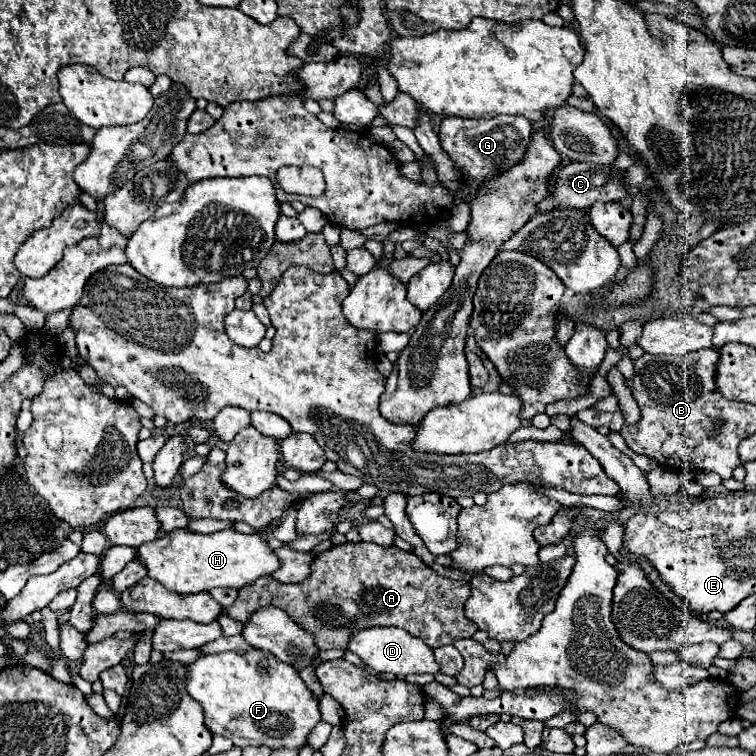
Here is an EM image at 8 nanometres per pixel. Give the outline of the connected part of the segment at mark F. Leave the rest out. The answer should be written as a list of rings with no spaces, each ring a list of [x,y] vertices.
[[[263,650],[199,656],[187,666],[185,676],[189,696],[203,706],[207,730],[229,738],[239,748],[301,748],[307,744],[307,734],[321,720],[317,700],[303,686],[299,672]]]

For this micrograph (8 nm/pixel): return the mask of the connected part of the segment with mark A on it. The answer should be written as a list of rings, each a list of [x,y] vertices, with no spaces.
[[[345,542],[339,546],[333,546],[327,552],[321,552],[313,560],[313,574],[299,582],[299,584],[281,584],[273,576],[261,576],[255,584],[241,588],[237,600],[231,606],[225,606],[221,614],[231,616],[233,620],[247,622],[253,612],[275,606],[287,612],[301,628],[307,628],[315,636],[315,644],[321,650],[329,648],[341,648],[347,650],[347,636],[351,632],[369,628],[373,624],[397,624],[403,630],[407,630],[411,636],[421,638],[429,648],[439,648],[445,644],[453,644],[457,638],[471,638],[477,628],[475,624],[465,616],[465,602],[471,596],[471,586],[465,582],[453,582],[449,578],[439,576],[433,568],[423,564],[413,552],[403,552],[397,546],[391,548],[379,548],[377,544],[367,542]]]

